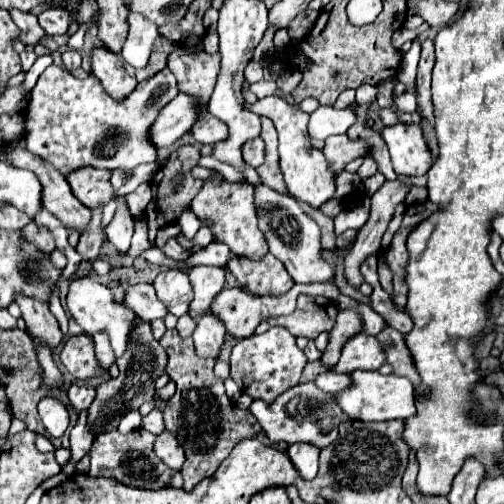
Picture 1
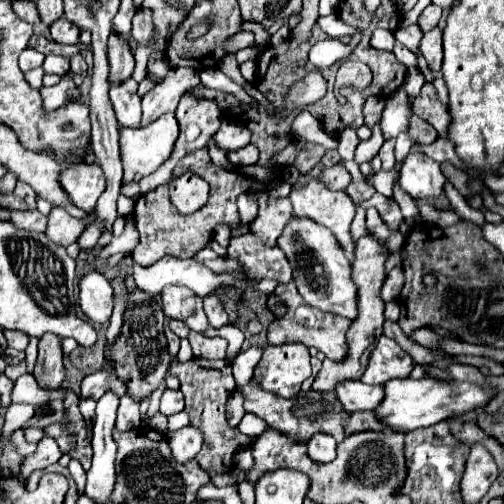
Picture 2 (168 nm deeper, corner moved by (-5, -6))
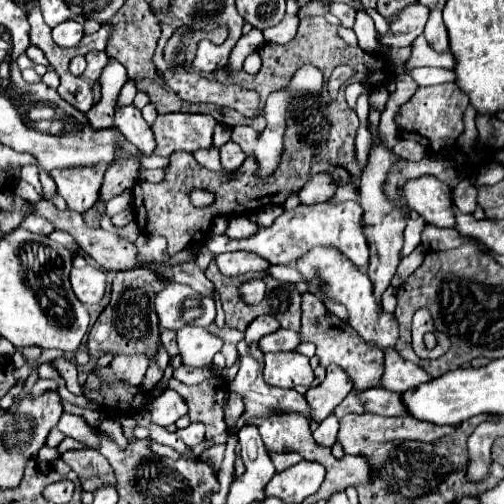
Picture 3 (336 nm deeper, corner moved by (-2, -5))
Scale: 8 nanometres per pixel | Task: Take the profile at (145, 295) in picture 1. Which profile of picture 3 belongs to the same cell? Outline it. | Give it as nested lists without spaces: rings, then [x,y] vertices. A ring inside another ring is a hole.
[[[184,325],[178,329],[178,347],[184,365],[190,367],[208,367],[212,357],[220,351],[222,341],[208,333],[208,329]]]

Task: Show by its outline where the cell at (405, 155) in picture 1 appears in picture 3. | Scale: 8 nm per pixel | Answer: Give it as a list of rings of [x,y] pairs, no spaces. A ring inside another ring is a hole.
[[[420,175],[402,185],[402,195],[410,211],[418,211],[430,225],[454,227],[454,207],[450,189],[434,175]]]

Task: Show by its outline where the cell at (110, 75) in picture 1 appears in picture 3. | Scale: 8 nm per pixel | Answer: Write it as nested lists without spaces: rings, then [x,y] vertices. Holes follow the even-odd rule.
[[[134,105],[118,107],[114,113],[114,125],[122,131],[124,137],[128,137],[132,143],[136,143],[136,147],[140,147],[140,151],[144,151],[144,155],[152,155],[156,141],[154,141],[152,129],[144,121],[140,109],[136,109]]]

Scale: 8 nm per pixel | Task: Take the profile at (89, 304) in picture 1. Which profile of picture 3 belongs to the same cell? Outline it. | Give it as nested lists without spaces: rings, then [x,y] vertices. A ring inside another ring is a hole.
[[[86,265],[82,269],[72,269],[70,283],[72,283],[72,291],[84,305],[96,305],[104,297],[106,275],[102,269]]]

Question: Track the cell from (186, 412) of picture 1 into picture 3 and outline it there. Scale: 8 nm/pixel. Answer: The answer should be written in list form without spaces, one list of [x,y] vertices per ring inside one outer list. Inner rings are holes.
[[[210,377],[200,385],[184,385],[176,379],[168,383],[188,405],[190,421],[200,421],[206,425],[206,443],[208,447],[226,443],[228,427],[224,423],[224,405],[226,405],[226,383],[220,377]]]

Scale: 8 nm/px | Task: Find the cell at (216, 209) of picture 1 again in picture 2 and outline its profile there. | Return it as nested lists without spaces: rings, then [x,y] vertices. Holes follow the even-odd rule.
[[[261,194],[259,198],[259,214],[249,224],[249,230],[259,236],[267,246],[275,246],[277,238],[283,234],[285,224],[291,220],[293,208],[289,198],[271,198],[269,194]]]

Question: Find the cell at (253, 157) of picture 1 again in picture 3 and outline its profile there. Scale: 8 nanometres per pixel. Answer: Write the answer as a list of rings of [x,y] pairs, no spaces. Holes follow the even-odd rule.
[[[228,141],[224,147],[220,147],[220,159],[224,169],[238,169],[244,163],[246,153],[236,143]]]

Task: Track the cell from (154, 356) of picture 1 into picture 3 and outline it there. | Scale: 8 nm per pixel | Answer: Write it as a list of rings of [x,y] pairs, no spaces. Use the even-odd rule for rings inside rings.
[[[140,267],[130,271],[118,271],[114,285],[112,285],[112,297],[106,309],[100,313],[98,321],[92,325],[88,335],[88,351],[94,357],[102,355],[136,355],[146,353],[150,361],[156,361],[156,353],[160,349],[160,323],[154,309],[156,293],[162,291],[168,285],[166,279],[162,279],[154,267]]]

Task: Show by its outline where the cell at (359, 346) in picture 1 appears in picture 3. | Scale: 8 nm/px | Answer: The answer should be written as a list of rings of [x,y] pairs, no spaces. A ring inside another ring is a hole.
[[[388,347],[384,351],[384,373],[380,377],[384,389],[402,393],[408,387],[418,387],[420,383],[426,383],[430,379],[432,377],[424,373],[418,365],[402,359],[394,347]]]

